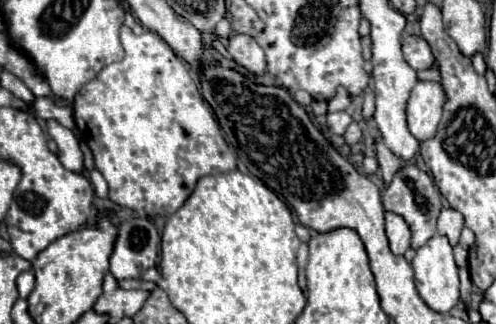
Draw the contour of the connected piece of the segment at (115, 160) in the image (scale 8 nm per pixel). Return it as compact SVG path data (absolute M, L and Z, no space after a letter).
M123 25L121 45L125 59L107 65L75 95L75 123L95 157L95 169L109 183L109 199L133 209L141 217L167 217L183 205L199 177L233 171L237 157L225 143L223 131L211 113L213 109L201 97L189 69L157 33L145 31L143 35L135 35Z

